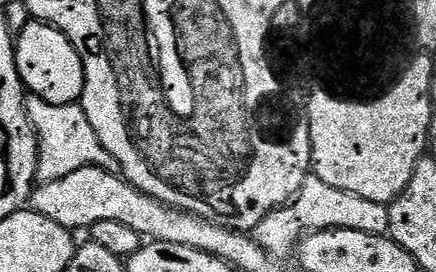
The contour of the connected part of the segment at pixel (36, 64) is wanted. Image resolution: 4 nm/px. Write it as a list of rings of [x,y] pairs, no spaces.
[[[31,20],[29,24],[30,49],[19,48],[16,53],[18,74],[23,86],[33,96],[35,93],[39,102],[47,105],[73,105],[81,102],[84,91],[84,63],[76,47],[55,25],[35,20]]]

